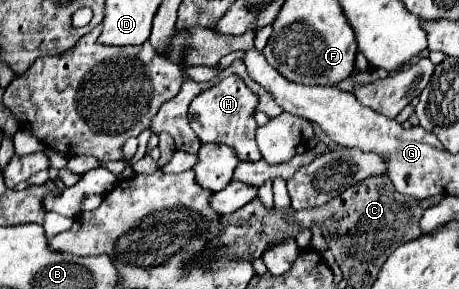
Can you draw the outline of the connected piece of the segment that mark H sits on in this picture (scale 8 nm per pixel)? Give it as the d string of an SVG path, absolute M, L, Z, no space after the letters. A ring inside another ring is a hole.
M230 75L212 89L200 93L190 103L190 113L188 113L190 127L196 131L202 143L224 143L236 151L236 157L240 161L258 161L262 159L254 139L258 125L252 117L256 103L258 97L244 85L244 81L238 75Z

